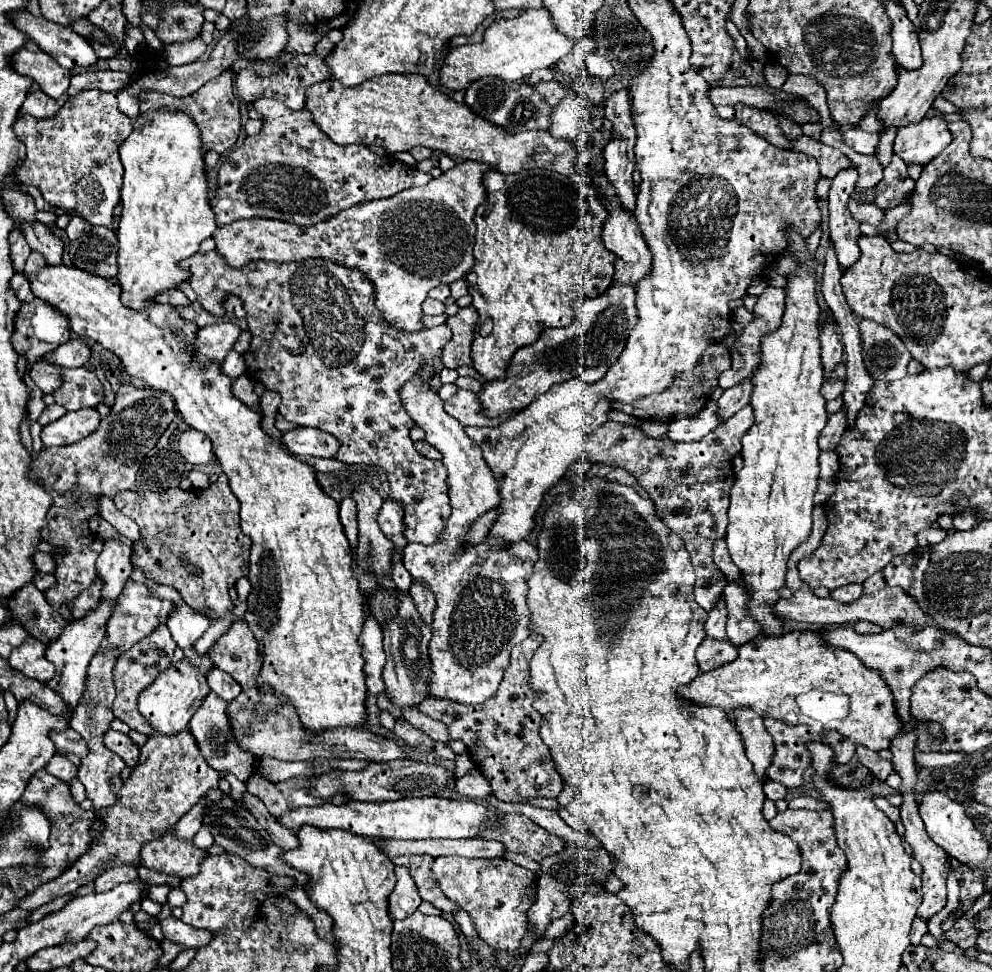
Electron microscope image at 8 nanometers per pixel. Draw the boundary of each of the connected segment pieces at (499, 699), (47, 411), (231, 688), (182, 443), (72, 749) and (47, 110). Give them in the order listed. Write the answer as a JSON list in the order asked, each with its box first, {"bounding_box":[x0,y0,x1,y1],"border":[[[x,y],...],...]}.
[{"bounding_box":[419,633,563,803],"border":[[[531,633],[523,643],[513,647],[511,663],[503,673],[495,697],[477,707],[453,703],[447,699],[425,699],[419,703],[419,709],[425,715],[441,719],[449,727],[451,739],[461,739],[467,745],[471,759],[489,781],[493,797],[507,803],[527,803],[535,797],[557,797],[563,787],[561,775],[557,773],[557,767],[551,759],[551,751],[539,737],[543,715],[533,709],[537,697],[533,695],[529,683],[529,659],[541,643],[543,637]]]},{"bounding_box":[39,403,65,427],"border":[[[57,403],[47,405],[47,407],[43,409],[41,417],[39,417],[39,425],[41,425],[41,427],[45,427],[45,425],[49,425],[49,423],[57,421],[57,419],[59,419],[59,417],[63,417],[63,415],[65,415],[65,409],[63,409],[61,405],[57,405]]]},{"bounding_box":[207,667,241,701],"border":[[[217,667],[213,671],[209,671],[207,685],[209,685],[211,691],[215,691],[225,701],[233,701],[241,693],[239,683],[229,673],[225,673],[225,671],[217,669]]]},{"bounding_box":[179,429,213,465],"border":[[[187,429],[179,437],[179,453],[193,465],[205,465],[213,461],[213,443],[205,433]]]},{"bounding_box":[49,727,87,757],"border":[[[71,727],[63,731],[49,731],[49,739],[55,743],[59,751],[65,751],[65,753],[75,753],[81,757],[87,751],[87,743]]]},{"bounding_box":[21,83,69,119],"border":[[[33,83],[33,85],[29,87],[27,99],[25,99],[23,107],[21,107],[21,115],[33,115],[33,117],[37,117],[37,119],[41,119],[41,117],[51,117],[51,115],[55,115],[55,113],[61,109],[61,105],[67,101],[67,97],[69,97],[69,95],[63,93],[59,99],[51,99],[51,97],[47,97],[45,93],[41,93],[39,87]]]}]

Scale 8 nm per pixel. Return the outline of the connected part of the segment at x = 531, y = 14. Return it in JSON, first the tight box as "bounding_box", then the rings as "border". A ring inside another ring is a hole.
{"bounding_box":[439,9,573,91],"border":[[[545,9],[523,11],[517,19],[493,21],[487,27],[481,43],[451,47],[439,71],[439,83],[449,91],[459,91],[467,89],[473,81],[487,75],[501,77],[505,81],[521,81],[527,79],[535,69],[551,67],[553,63],[557,63],[557,59],[565,57],[571,47],[573,39],[565,39],[565,35],[561,35],[559,31],[553,31],[549,13]]]}

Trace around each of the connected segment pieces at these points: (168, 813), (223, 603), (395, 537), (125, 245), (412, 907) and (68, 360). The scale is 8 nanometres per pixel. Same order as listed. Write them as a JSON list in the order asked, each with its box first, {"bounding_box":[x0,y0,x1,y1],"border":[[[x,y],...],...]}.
[{"bounding_box":[17,731,219,911],"border":[[[181,731],[177,735],[151,735],[147,743],[141,747],[141,763],[133,767],[131,777],[125,781],[121,789],[121,799],[105,811],[105,831],[101,835],[101,843],[93,845],[93,849],[77,859],[67,871],[63,871],[57,879],[39,885],[31,897],[25,897],[17,903],[19,909],[33,911],[57,897],[77,891],[81,885],[93,881],[103,863],[113,859],[113,865],[129,863],[133,865],[139,857],[141,847],[149,839],[157,839],[163,831],[173,827],[209,789],[217,789],[219,773],[209,767],[203,755],[197,751],[197,743],[193,743],[193,735],[189,731]]]},{"bounding_box":[115,473,251,619],"border":[[[221,473],[219,479],[209,489],[167,489],[163,493],[135,493],[121,491],[115,495],[115,505],[127,517],[131,517],[141,531],[141,539],[133,545],[131,563],[139,567],[147,579],[153,579],[161,585],[169,585],[179,591],[181,599],[199,611],[217,611],[217,619],[233,611],[233,601],[229,599],[229,587],[249,571],[249,549],[251,539],[241,533],[239,525],[239,501],[233,495],[227,475]]]},{"bounding_box":[379,497,405,549],"border":[[[387,497],[379,509],[379,525],[383,529],[383,533],[401,549],[405,547],[405,541],[401,539],[401,515],[403,515],[403,507],[399,501]]]},{"bounding_box":[117,111,217,311],"border":[[[155,111],[153,115],[141,115],[133,121],[135,133],[131,133],[121,145],[119,155],[125,167],[123,187],[121,187],[121,215],[117,227],[119,239],[119,275],[117,283],[121,285],[121,301],[133,311],[145,311],[155,303],[157,295],[167,289],[177,289],[183,283],[189,283],[191,273],[179,267],[181,259],[187,259],[199,251],[203,239],[211,237],[217,229],[213,209],[207,199],[207,179],[203,169],[203,147],[201,133],[195,123],[185,113]]]},{"bounding_box":[387,867,421,919],"border":[[[397,867],[395,875],[397,875],[397,885],[391,891],[391,895],[387,897],[389,917],[391,919],[405,919],[407,915],[417,911],[421,897],[417,895],[417,887],[415,887],[409,871],[405,871],[405,867]]]},{"bounding_box":[43,339,89,367],"border":[[[69,339],[61,347],[51,351],[49,355],[45,355],[43,359],[55,361],[63,367],[83,367],[89,361],[89,347],[83,339]]]}]

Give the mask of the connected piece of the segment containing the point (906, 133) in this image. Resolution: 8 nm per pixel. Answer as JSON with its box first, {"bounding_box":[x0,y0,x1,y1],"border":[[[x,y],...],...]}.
{"bounding_box":[893,113,953,165],"border":[[[937,113],[937,117],[925,117],[921,123],[917,123],[917,127],[901,127],[895,137],[893,153],[899,155],[905,165],[927,165],[951,141],[953,135],[947,129],[947,121],[941,113]]]}

